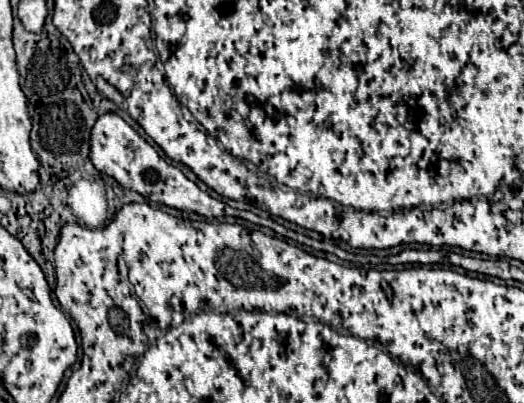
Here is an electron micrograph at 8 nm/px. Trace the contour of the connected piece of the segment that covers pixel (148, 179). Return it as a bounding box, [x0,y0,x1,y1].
[89,112,355,262]

